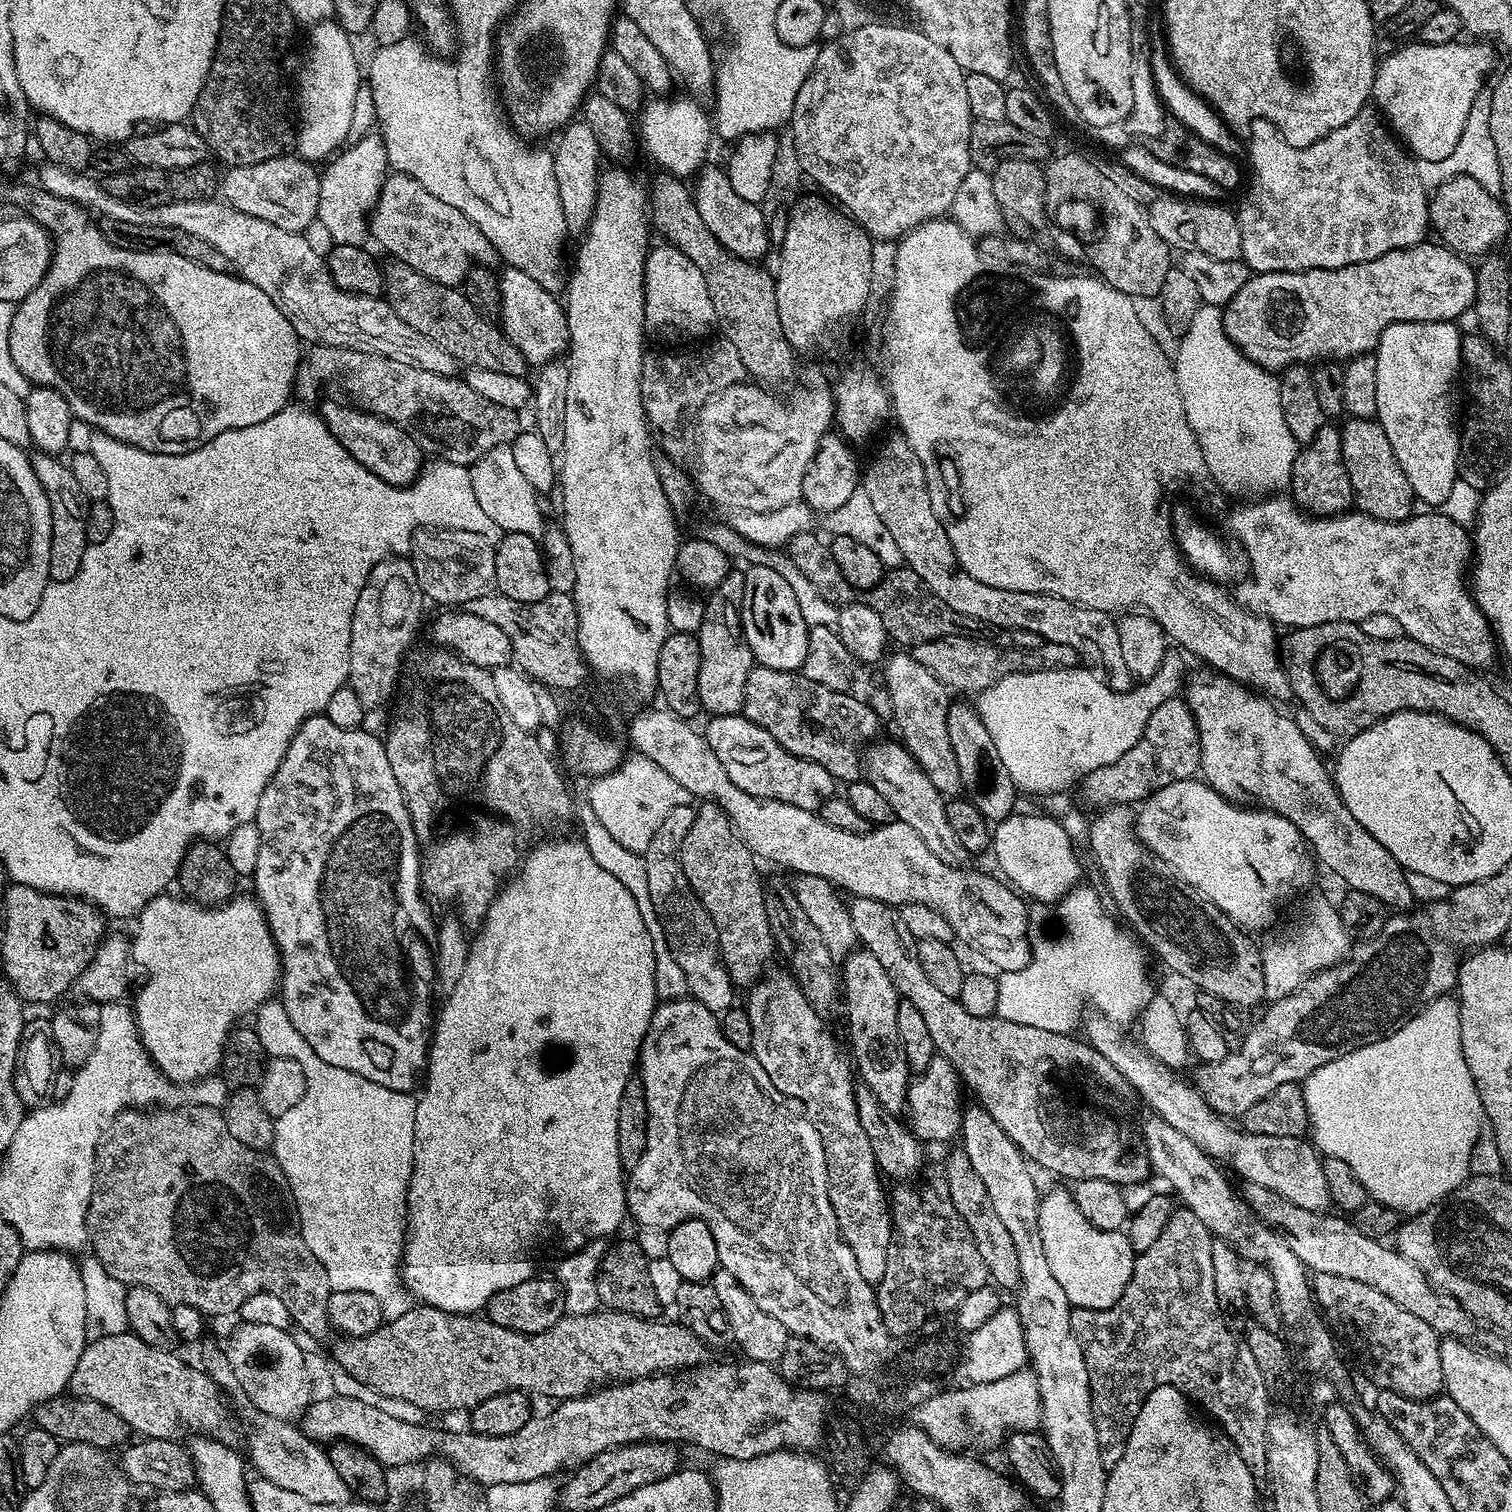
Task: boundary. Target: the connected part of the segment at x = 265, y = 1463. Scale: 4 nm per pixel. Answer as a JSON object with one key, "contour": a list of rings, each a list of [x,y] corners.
{"contour":[[[206,1345],[204,1348],[204,1364],[203,1367],[206,1369],[207,1376],[220,1388],[221,1393],[230,1397],[230,1400],[230,1395],[232,1395],[233,1402],[240,1407],[241,1418],[248,1420],[248,1454],[246,1452],[246,1456],[250,1464],[250,1459],[252,1459],[252,1464],[256,1467],[255,1475],[259,1479],[274,1482],[274,1486],[282,1486],[282,1490],[294,1490],[294,1494],[302,1494],[302,1498],[306,1498],[306,1502],[314,1502],[315,1504],[346,1504],[353,1499],[350,1490],[346,1488],[345,1482],[342,1482],[341,1475],[334,1470],[334,1465],[330,1462],[327,1451],[317,1441],[307,1439],[299,1427],[290,1428],[292,1426],[289,1423],[276,1421],[265,1412],[259,1412],[250,1403],[248,1395],[240,1391],[240,1383],[230,1366],[227,1351],[220,1349],[219,1352],[214,1345]]]}

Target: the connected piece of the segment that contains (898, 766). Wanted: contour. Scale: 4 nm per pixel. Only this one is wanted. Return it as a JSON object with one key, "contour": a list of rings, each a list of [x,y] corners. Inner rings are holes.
{"contour":[[[869,743],[862,756],[862,772],[868,783],[882,793],[886,802],[890,802],[895,819],[910,826],[910,830],[914,830],[914,834],[918,834],[918,838],[922,838],[922,842],[926,842],[926,846],[934,850],[934,854],[956,862],[959,856],[965,855],[965,851],[958,838],[954,838],[950,822],[946,822],[945,797],[941,796],[938,790],[934,790],[934,782],[926,778],[920,764],[909,754],[903,743],[880,743]]]}

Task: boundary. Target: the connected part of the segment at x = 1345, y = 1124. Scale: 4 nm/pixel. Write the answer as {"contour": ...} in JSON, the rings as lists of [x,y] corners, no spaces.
{"contour":[[[1448,998],[1434,1000],[1430,1004],[1425,1004],[1415,1016],[1405,1020],[1403,1025],[1397,1027],[1391,1036],[1379,1041],[1379,1043],[1368,1044],[1361,1051],[1351,1052],[1338,1058],[1336,1062],[1326,1062],[1326,1066],[1315,1068],[1307,1080],[1303,1081],[1302,1103],[1307,1123],[1310,1125],[1311,1143],[1324,1156],[1342,1158],[1342,1162],[1346,1162],[1346,1166],[1350,1166],[1350,1170],[1354,1170],[1358,1182],[1362,1182],[1362,1186],[1368,1191],[1371,1199],[1390,1206],[1395,1212],[1401,1214],[1427,1212],[1431,1204],[1438,1203],[1469,1179],[1468,1163],[1472,1160],[1472,1143],[1475,1142],[1476,1135],[1480,1132],[1480,1120],[1482,1124],[1480,1095],[1474,1086],[1470,1066],[1466,1066],[1466,1058],[1462,1054],[1459,1007],[1453,1001],[1451,1004]]]}

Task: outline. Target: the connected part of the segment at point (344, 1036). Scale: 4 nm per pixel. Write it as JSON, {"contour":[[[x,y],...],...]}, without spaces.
{"contour":[[[324,715],[312,716],[303,724],[297,732],[292,736],[290,746],[286,750],[286,754],[282,758],[282,762],[278,766],[278,770],[270,778],[270,782],[266,786],[266,790],[262,790],[262,794],[255,797],[256,816],[254,823],[258,826],[258,838],[261,839],[261,845],[258,846],[258,866],[254,873],[254,881],[256,880],[256,892],[254,891],[255,899],[258,901],[261,908],[264,909],[264,916],[268,920],[268,929],[272,931],[272,940],[276,943],[276,951],[280,953],[280,978],[278,981],[278,999],[284,1005],[286,1014],[290,1014],[290,1022],[294,1026],[294,1030],[298,1030],[298,1034],[302,1034],[302,1038],[306,1038],[306,1042],[310,1042],[310,1050],[314,1050],[314,1054],[318,1054],[318,1058],[322,1058],[322,1062],[330,1062],[330,1066],[338,1066],[342,1070],[350,1070],[354,1074],[358,1074],[362,1078],[366,1078],[370,1082],[374,1082],[378,1086],[386,1086],[386,1090],[391,1092],[406,1092],[411,1093],[413,1089],[421,1083],[422,1073],[425,1071],[428,1063],[428,1050],[430,1047],[430,1012],[428,1016],[428,1003],[432,1000],[432,992],[434,993],[434,981],[436,980],[436,962],[434,959],[433,949],[424,941],[424,932],[433,931],[434,921],[428,917],[426,909],[420,905],[420,896],[422,897],[422,885],[420,882],[420,849],[416,838],[416,831],[412,828],[412,815],[408,812],[408,801],[404,798],[404,793],[400,790],[400,784],[394,778],[394,774],[390,770],[390,758],[384,749],[384,740],[381,737],[371,736],[370,733],[364,732],[360,728],[342,728],[334,726],[334,722],[330,722]]]}

